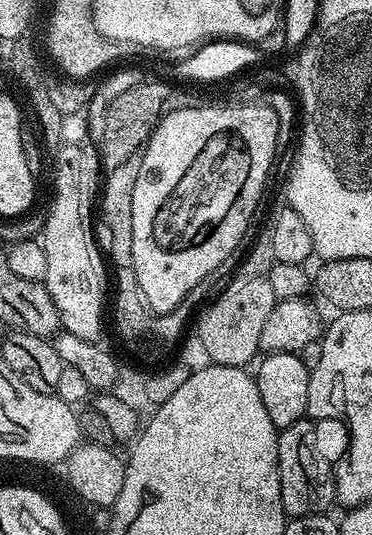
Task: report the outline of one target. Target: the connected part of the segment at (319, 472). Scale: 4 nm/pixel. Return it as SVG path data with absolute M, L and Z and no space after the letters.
M305 418L288 428L279 429L278 478L282 486L282 506L285 517L314 516L333 507L336 498L336 473L333 461L324 457L313 421Z

